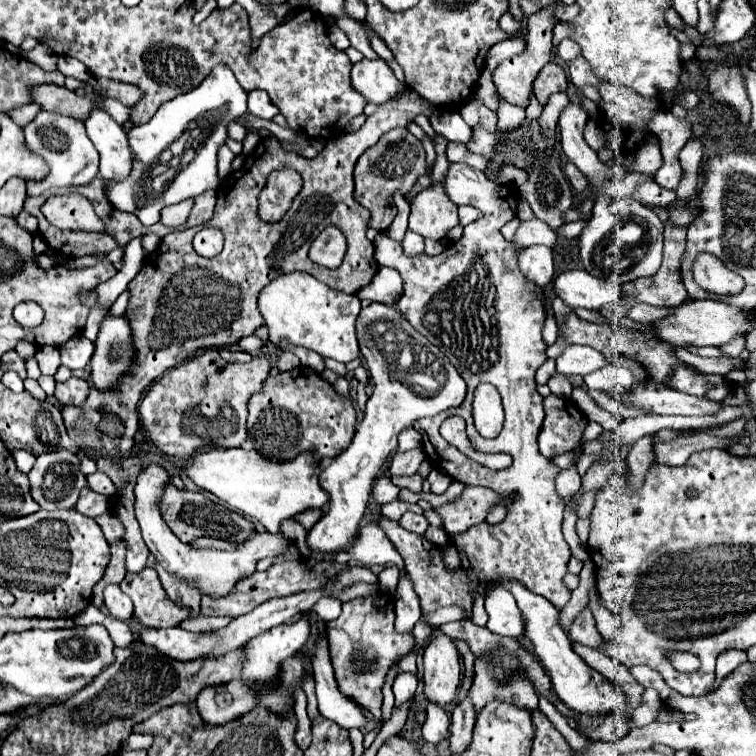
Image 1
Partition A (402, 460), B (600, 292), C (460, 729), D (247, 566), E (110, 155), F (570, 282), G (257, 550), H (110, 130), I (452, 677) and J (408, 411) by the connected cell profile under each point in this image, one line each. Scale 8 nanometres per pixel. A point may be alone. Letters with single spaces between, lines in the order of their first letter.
A
B F
C
D G
E H
I
J

